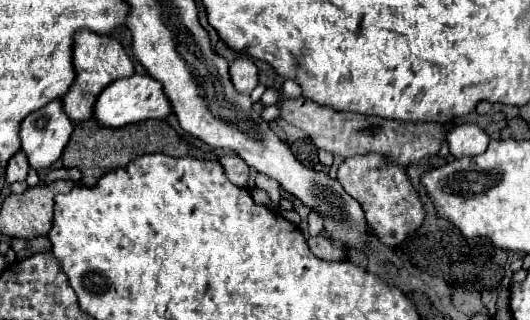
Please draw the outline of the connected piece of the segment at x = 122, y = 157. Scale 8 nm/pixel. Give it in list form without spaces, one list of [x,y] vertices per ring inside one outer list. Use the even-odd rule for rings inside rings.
[[[85,120],[75,126],[71,140],[65,146],[63,166],[79,168],[83,174],[81,182],[85,186],[95,186],[103,174],[127,166],[133,158],[139,158],[143,154],[153,154],[153,152],[165,152],[169,156],[183,156],[187,146],[189,144],[183,138],[179,138],[177,132],[173,132],[173,126],[167,120],[147,120],[147,122],[123,126],[123,128],[101,128],[93,120]]]

